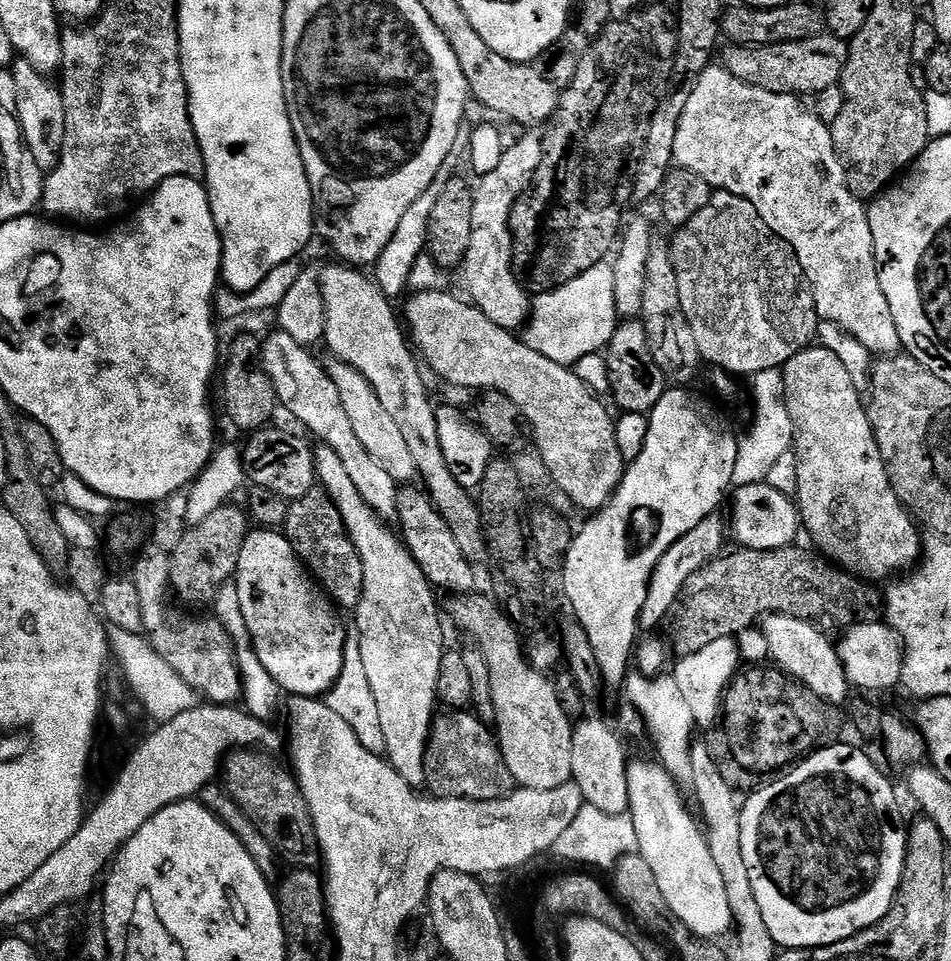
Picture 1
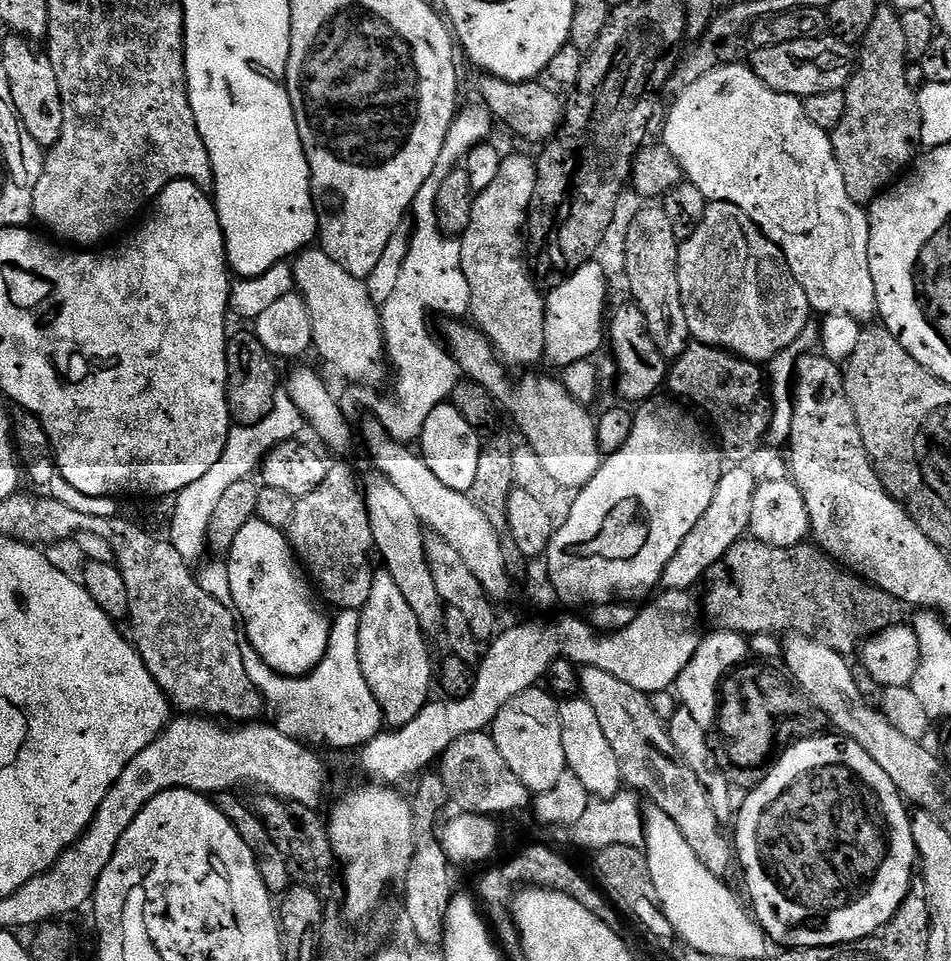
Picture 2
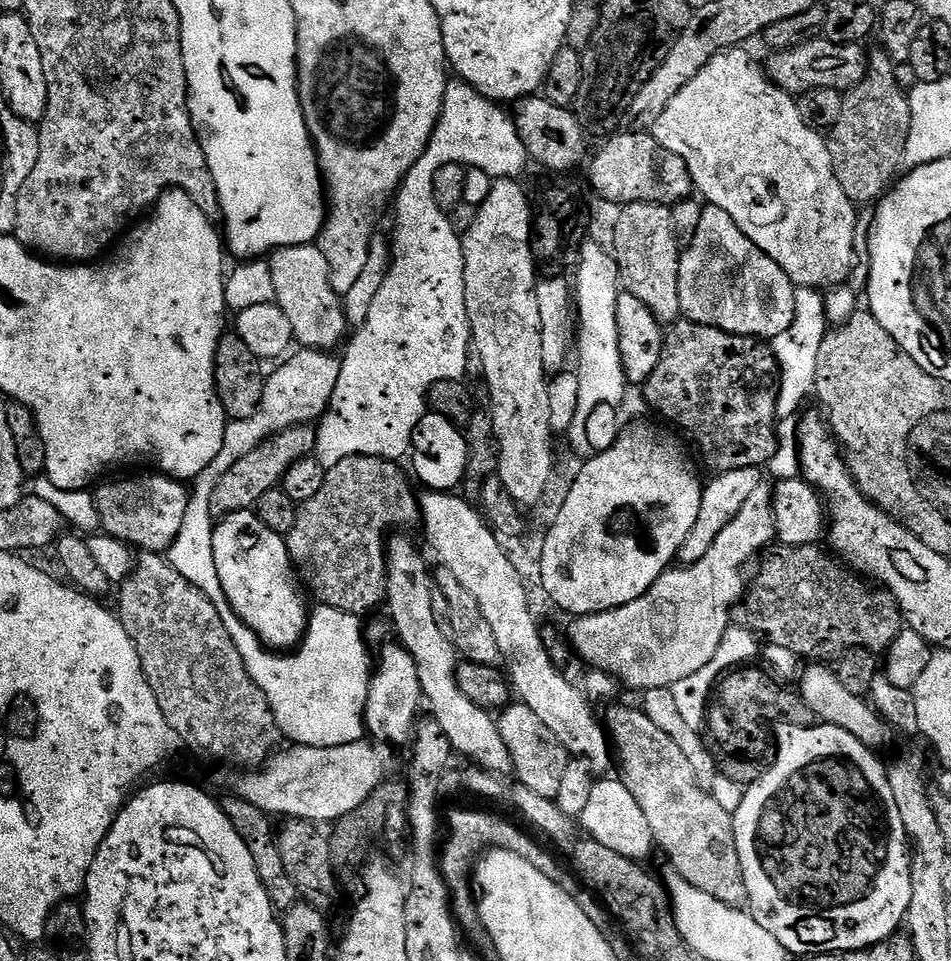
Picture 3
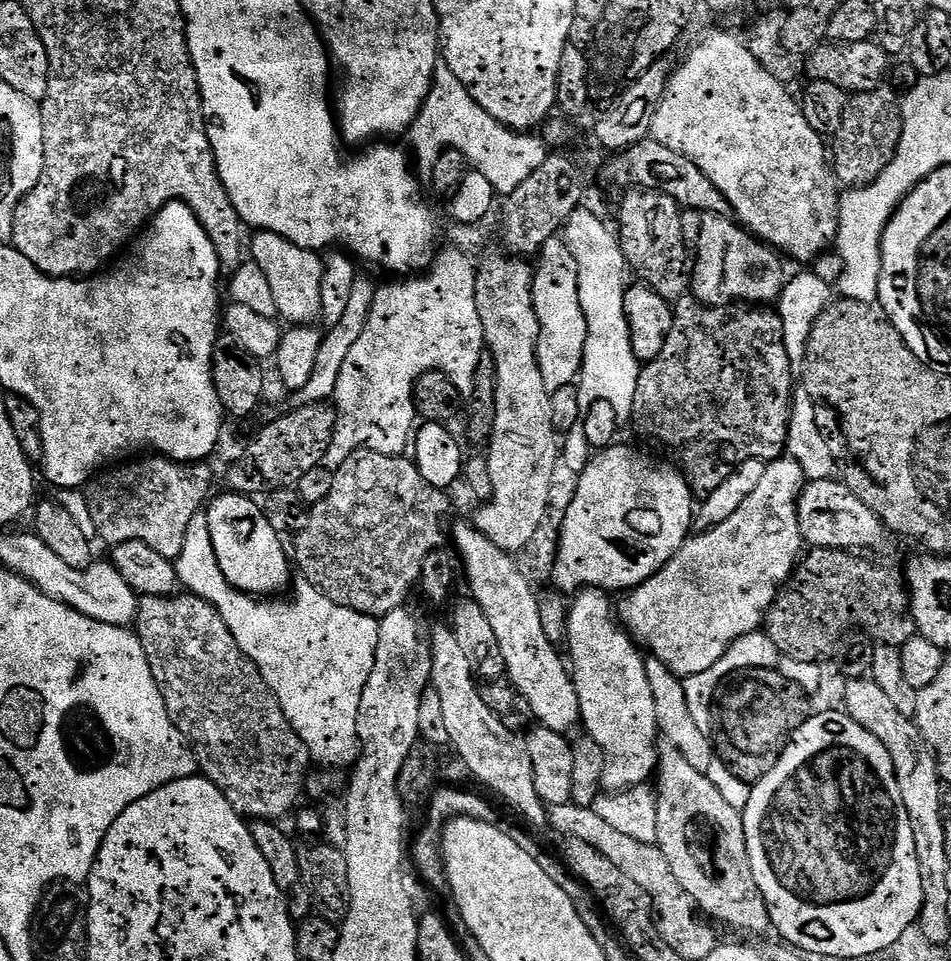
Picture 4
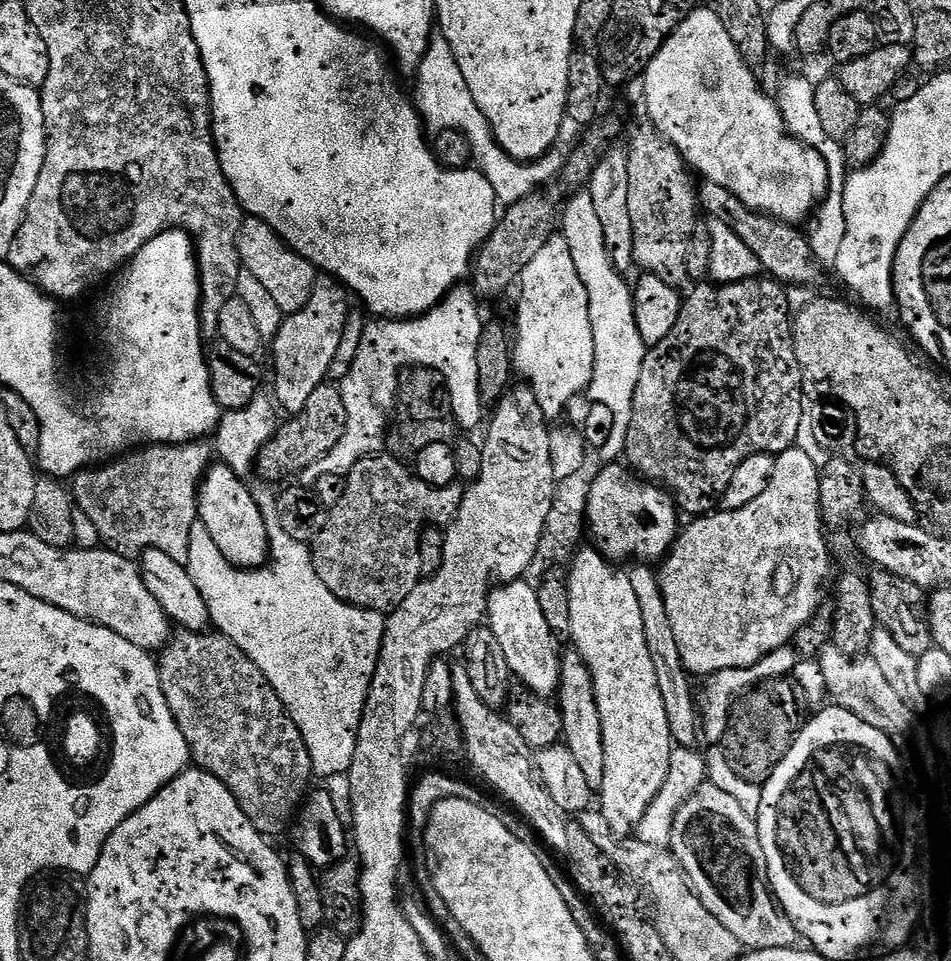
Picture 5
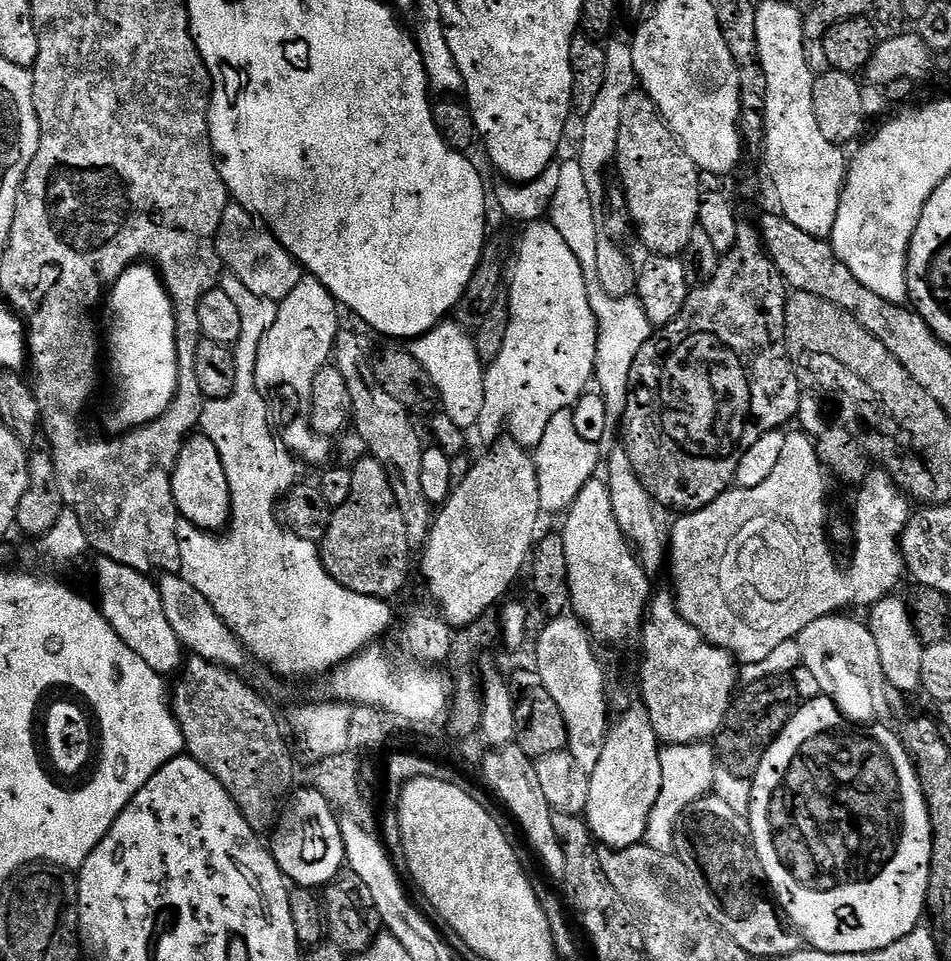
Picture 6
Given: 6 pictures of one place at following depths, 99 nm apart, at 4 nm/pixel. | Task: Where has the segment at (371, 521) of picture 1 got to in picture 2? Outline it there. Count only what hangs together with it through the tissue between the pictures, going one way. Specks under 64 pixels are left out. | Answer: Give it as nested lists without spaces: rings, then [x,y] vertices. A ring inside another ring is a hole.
[[[385,570],[377,571],[372,577],[370,598],[360,612],[358,656],[362,674],[383,708],[384,721],[391,729],[412,722],[429,703],[428,691],[434,688],[434,664],[432,668],[428,642],[429,637],[394,578]]]

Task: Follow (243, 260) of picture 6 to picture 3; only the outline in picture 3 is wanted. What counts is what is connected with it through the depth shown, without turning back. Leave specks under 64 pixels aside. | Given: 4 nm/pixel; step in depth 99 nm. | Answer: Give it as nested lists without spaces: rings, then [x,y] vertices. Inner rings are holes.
[[[315,243],[277,248],[268,265],[276,279],[275,303],[290,318],[295,343],[305,349],[335,349],[335,344],[345,339],[344,331],[349,331],[350,325],[341,293],[332,289],[332,270],[326,254]]]

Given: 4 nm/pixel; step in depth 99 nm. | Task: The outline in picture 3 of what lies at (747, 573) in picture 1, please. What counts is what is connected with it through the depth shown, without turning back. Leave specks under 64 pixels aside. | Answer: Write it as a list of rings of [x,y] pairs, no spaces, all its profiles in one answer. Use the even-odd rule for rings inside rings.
[[[785,544],[773,547],[759,561],[760,573],[744,593],[743,623],[757,637],[763,638],[768,644],[792,650],[804,662],[828,662],[835,652],[843,654],[852,648],[865,648],[867,652],[877,654],[887,653],[898,634],[906,628],[900,603],[887,588],[869,582],[863,575],[841,563],[835,555],[825,552],[816,544]]]

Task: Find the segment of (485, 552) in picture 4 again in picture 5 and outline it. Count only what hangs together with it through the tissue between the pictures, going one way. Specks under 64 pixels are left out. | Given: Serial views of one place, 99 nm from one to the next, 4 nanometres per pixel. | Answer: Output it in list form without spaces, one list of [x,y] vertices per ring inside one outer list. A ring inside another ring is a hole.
[[[523,579],[493,587],[488,594],[486,624],[491,628],[494,638],[498,638],[498,646],[509,673],[515,679],[517,676],[520,679],[517,681],[537,696],[551,697],[559,687],[560,671],[554,656],[552,660],[554,633],[550,626],[546,626],[546,618],[542,618],[542,606],[538,606],[536,588]]]

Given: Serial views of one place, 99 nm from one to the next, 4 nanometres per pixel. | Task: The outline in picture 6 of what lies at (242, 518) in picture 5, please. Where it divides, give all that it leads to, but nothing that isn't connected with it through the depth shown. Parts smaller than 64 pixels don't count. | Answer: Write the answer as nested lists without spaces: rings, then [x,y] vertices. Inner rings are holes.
[[[193,434],[188,437],[172,472],[172,489],[176,499],[176,511],[187,523],[213,534],[229,527],[232,520],[231,486],[228,485],[218,448],[208,436]]]

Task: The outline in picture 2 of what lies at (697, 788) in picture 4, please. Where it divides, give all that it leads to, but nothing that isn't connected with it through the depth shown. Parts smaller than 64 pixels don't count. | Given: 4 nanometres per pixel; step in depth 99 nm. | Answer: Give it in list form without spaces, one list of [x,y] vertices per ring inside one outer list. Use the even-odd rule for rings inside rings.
[[[583,667],[580,671],[580,691],[581,697],[586,700],[594,709],[594,714],[598,717],[599,725],[602,726],[606,739],[610,742],[610,747],[614,750],[615,757],[618,758],[618,766],[621,767],[621,778],[631,791],[641,797],[649,796],[651,803],[655,807],[666,810],[670,818],[674,818],[674,823],[678,825],[678,830],[682,830],[682,835],[686,837],[686,842],[690,842],[690,850],[702,858],[702,862],[714,875],[724,878],[727,872],[734,868],[734,844],[731,839],[724,837],[724,832],[720,829],[722,820],[716,816],[713,808],[713,798],[708,795],[703,788],[702,782],[695,777],[690,770],[690,766],[684,764],[684,760],[679,754],[674,742],[671,741],[669,725],[665,718],[659,717],[649,695],[632,686],[621,682],[612,674],[607,674],[597,667]]]

